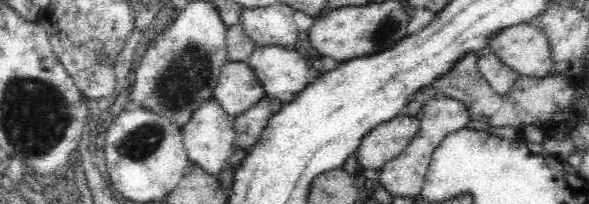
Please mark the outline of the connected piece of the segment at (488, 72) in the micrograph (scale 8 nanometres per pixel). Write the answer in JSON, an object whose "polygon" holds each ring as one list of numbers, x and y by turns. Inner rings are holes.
{"polygon":[[495,52,479,56,477,68,489,86,502,97,509,95,516,79,520,76,515,70,503,64]]}

